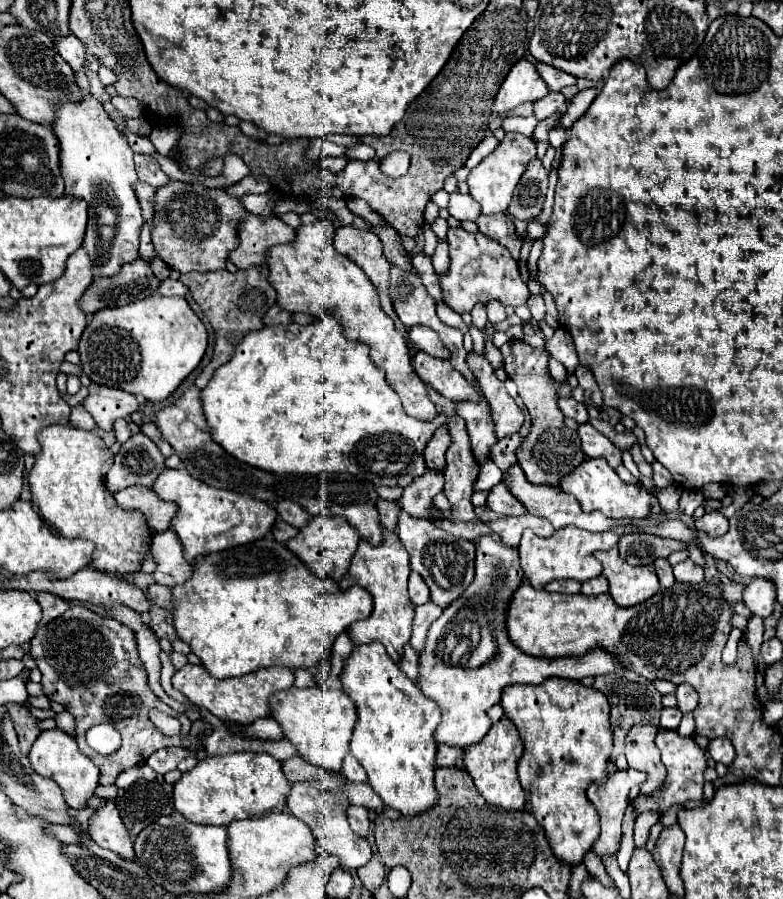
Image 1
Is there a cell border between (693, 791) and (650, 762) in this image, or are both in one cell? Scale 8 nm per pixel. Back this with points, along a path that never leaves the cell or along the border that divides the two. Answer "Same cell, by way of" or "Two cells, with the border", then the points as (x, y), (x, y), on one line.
Two cells, with the border (641, 794), (649, 795), (655, 793), (663, 786), (667, 775), (667, 770), (661, 761), (659, 749), (654, 743), (659, 728)

